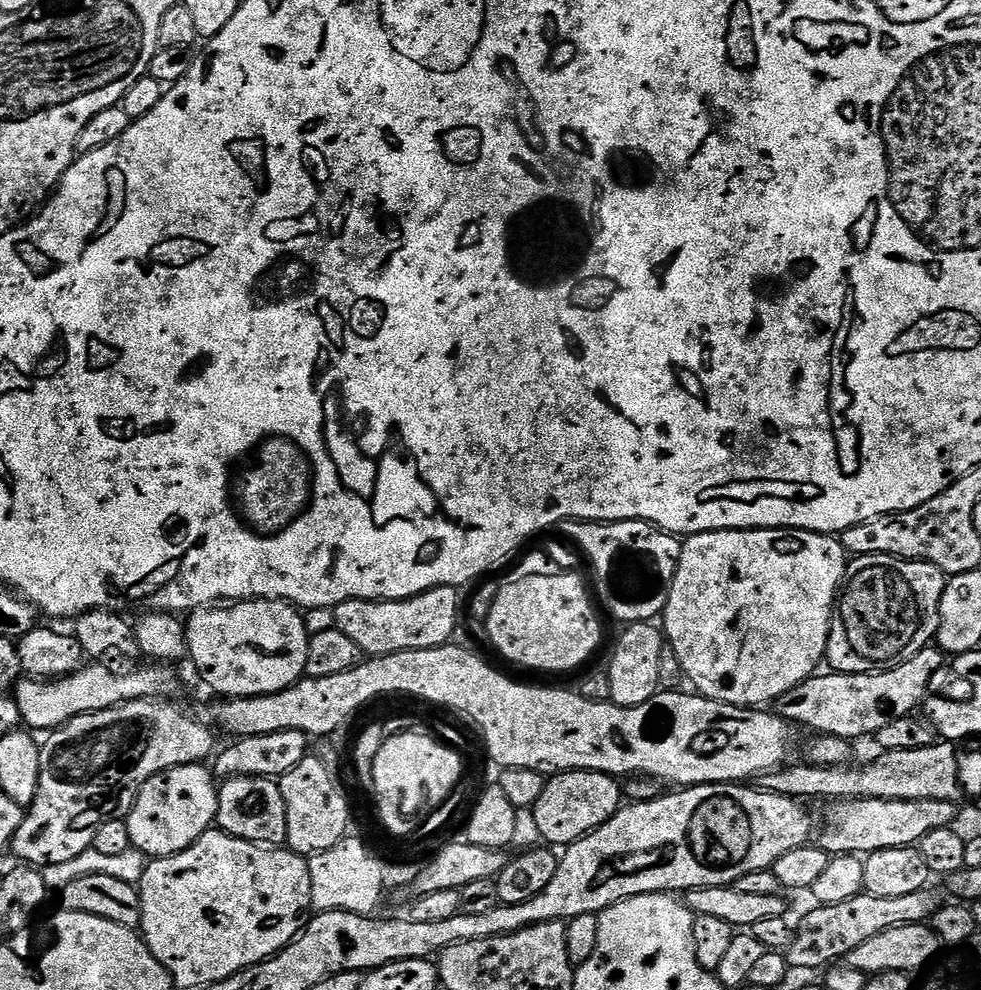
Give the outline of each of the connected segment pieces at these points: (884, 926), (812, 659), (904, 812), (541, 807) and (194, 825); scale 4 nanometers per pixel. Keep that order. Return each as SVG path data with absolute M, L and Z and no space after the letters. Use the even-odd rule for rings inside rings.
M927 886L920 890L915 890L912 894L903 894L901 897L876 897L869 894L861 894L854 898L846 898L846 902L822 904L813 907L813 912L806 913L801 918L800 924L798 920L795 925L792 944L786 950L789 969L827 969L829 966L843 961L848 953L854 951L858 946L862 946L862 942L866 942L866 938L874 938L874 934L882 934L882 930L890 930L894 926L902 926L903 924L922 924L931 921L932 916L939 908L944 907L946 903L945 893L941 892L934 886Z
M727 528L721 532L699 532L697 536L687 537L680 545L680 561L676 563L670 598L662 613L662 631L666 642L674 648L674 653L681 662L681 670L687 683L692 683L696 687L693 689L708 700L747 708L771 705L779 696L786 694L786 690L798 686L803 680L809 680L819 669L816 667L822 664L828 651L832 613L844 582L848 561L849 557L835 535L807 532L805 528Z
M837 800L827 805L828 825L825 826L820 840L818 836L818 844L829 854L869 854L887 848L913 847L919 845L920 839L930 834L930 830L955 825L956 807L950 800Z
M558 772L549 775L544 781L542 798L538 798L538 802L532 807L543 843L548 846L557 846L556 844L567 846L575 840L582 839L587 832L592 832L598 826L610 822L610 818L614 818L614 814L622 806L620 784L621 781L617 777L607 776L604 772Z
M183 764L160 772L140 788L136 802L126 819L132 847L149 858L173 856L189 848L201 834L216 824L218 810L218 780L211 767Z

